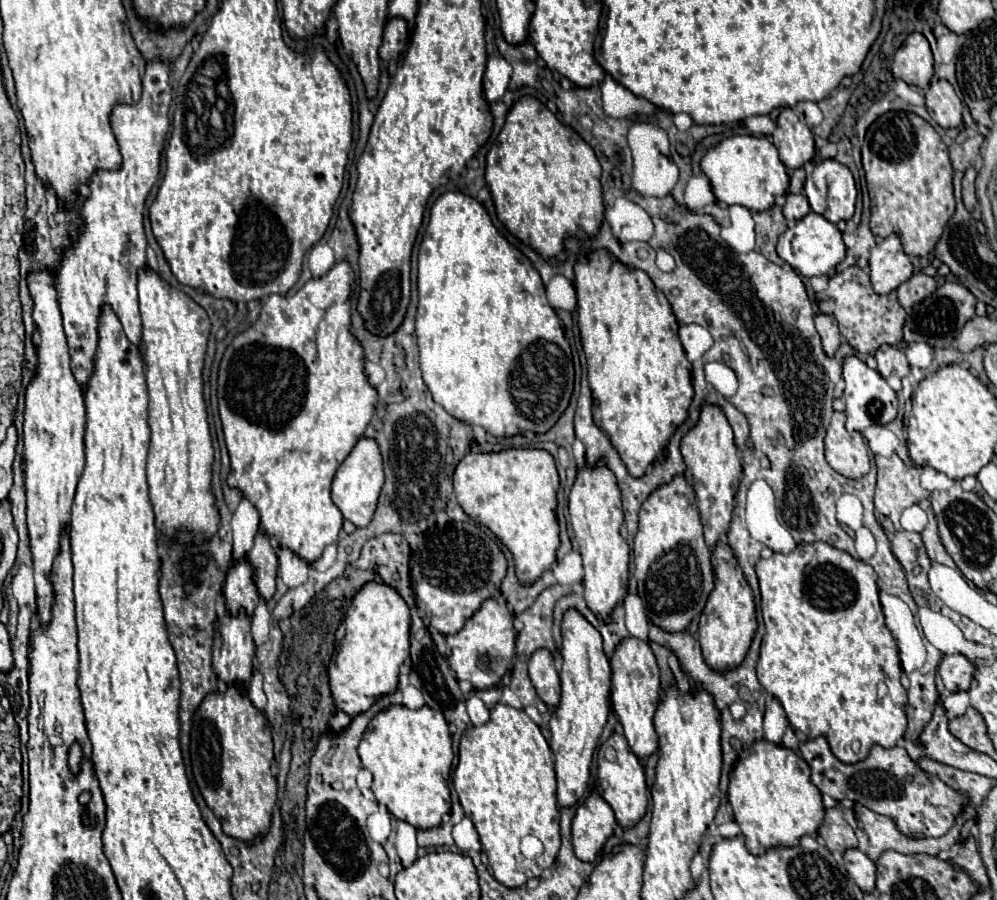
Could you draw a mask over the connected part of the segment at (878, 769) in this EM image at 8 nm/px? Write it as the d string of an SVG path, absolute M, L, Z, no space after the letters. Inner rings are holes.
M818 736L814 740L804 740L800 744L802 758L812 768L812 782L822 794L830 794L834 800L852 800L872 812L886 814L894 818L900 832L910 838L942 836L954 824L954 818L964 808L966 798L940 782L938 778L926 774L916 766L904 748L882 748L874 746L866 760L856 764L844 764L832 754L828 740Z

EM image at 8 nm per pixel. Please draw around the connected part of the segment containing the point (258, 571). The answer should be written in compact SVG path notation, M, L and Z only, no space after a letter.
M264 532L256 534L254 546L248 554L248 560L254 568L254 580L256 580L260 596L264 600L270 600L274 590L276 590L278 554L276 554L276 548L274 548L272 540L268 540L268 536L264 536Z

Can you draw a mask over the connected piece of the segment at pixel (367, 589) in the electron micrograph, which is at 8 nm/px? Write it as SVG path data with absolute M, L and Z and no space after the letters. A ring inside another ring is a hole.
M370 580L354 596L336 634L336 668L328 668L332 696L340 710L356 716L366 712L380 696L396 692L398 670L410 654L410 624L406 600L388 584Z

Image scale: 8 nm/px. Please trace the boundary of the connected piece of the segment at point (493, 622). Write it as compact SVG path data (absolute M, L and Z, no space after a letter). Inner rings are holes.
M488 598L480 610L464 624L464 628L452 636L446 636L446 658L450 668L456 672L458 680L470 682L476 690L486 690L496 686L514 658L514 614L506 604Z

